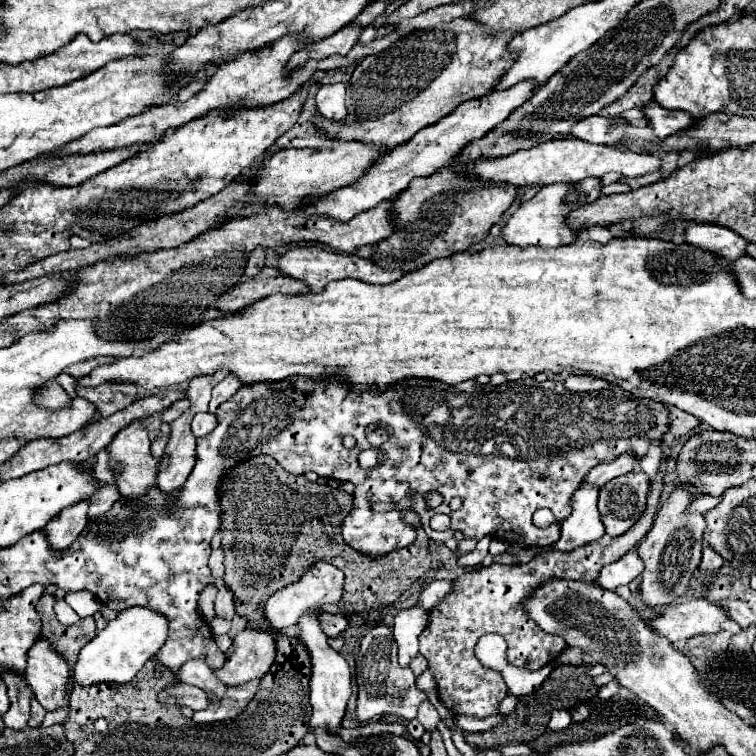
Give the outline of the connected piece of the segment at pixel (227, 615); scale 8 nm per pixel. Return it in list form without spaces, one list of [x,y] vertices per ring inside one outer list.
[[[216,579],[216,587],[218,587],[218,595],[216,595],[214,602],[215,613],[218,617],[232,620],[236,614],[234,593],[224,585],[222,579]]]

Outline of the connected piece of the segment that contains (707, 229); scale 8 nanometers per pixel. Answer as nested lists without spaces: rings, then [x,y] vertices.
[[[690,223],[684,231],[684,243],[690,243],[694,247],[700,247],[702,251],[714,251],[716,255],[722,255],[724,259],[738,259],[746,253],[746,239],[742,239],[738,233],[720,227],[720,225],[698,225]]]

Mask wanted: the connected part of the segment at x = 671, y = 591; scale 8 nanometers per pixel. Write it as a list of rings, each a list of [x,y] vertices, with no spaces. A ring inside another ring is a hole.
[[[676,487],[656,513],[654,527],[638,545],[638,555],[644,561],[640,591],[650,607],[664,607],[678,601],[686,589],[692,573],[700,565],[702,557],[702,533],[706,519],[702,513],[690,513],[688,507],[694,495],[686,487]]]

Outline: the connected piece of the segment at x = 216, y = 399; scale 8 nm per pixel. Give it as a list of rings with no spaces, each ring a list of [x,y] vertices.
[[[228,375],[228,377],[224,377],[214,389],[212,389],[212,399],[210,399],[210,407],[208,407],[208,413],[214,413],[218,407],[220,407],[220,403],[224,403],[224,401],[228,401],[238,389],[240,389],[242,385],[238,383],[238,379],[234,377],[234,375]]]

